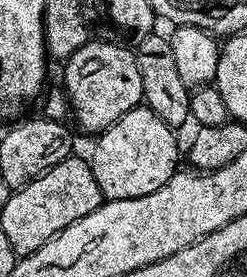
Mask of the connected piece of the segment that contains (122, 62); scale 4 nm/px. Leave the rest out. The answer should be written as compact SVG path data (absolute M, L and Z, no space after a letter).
M90 41L84 43L75 53L71 53L68 59L64 60L65 84L63 90L69 101L72 118L77 118L77 123L85 131L100 133L110 127L123 113L142 106L143 103L143 77L139 77L139 65L137 56L128 47L120 47L108 41Z

